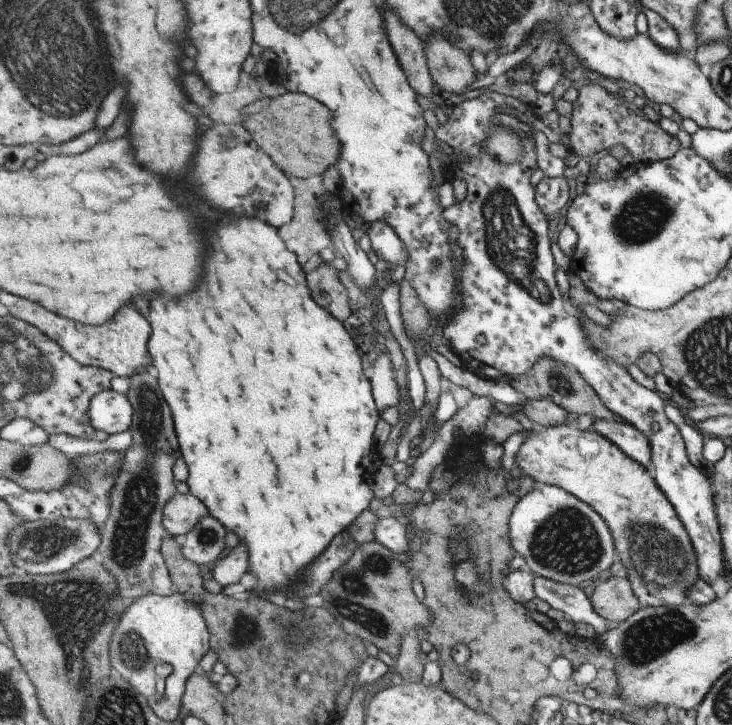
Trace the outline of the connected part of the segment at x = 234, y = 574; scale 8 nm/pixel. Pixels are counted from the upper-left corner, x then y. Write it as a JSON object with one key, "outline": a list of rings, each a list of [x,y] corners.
{"outline":[[[240,544],[230,556],[224,556],[217,565],[213,566],[212,573],[221,585],[238,584],[250,568],[250,554],[248,546]]]}

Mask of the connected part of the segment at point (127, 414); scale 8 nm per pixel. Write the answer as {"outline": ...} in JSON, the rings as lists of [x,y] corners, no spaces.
{"outline":[[[112,389],[96,396],[92,401],[90,416],[94,428],[101,436],[107,437],[130,431],[134,426],[136,408],[129,396]]]}

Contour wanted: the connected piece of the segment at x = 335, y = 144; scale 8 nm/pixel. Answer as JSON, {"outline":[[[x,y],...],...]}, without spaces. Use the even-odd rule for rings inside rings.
{"outline":[[[290,91],[282,97],[266,97],[244,109],[242,119],[247,117],[252,118],[252,122],[258,122],[254,124],[258,128],[252,128],[258,144],[288,174],[302,179],[318,174],[322,176],[330,166],[336,167],[338,162],[343,161],[344,148],[334,132],[334,126],[330,124],[330,108],[308,94]],[[260,138],[264,138],[264,142],[260,142]]]}

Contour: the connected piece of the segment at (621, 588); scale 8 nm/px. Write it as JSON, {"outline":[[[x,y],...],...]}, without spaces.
{"outline":[[[611,576],[601,582],[591,599],[596,612],[610,622],[622,622],[642,607],[626,577]]]}

